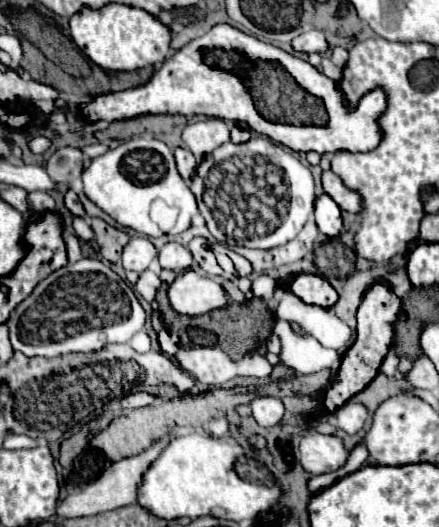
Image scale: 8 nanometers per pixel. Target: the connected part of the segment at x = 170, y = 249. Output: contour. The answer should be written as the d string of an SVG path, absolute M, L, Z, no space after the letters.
M166 243L158 251L158 261L160 261L162 269L170 269L174 273L180 273L192 265L192 255L180 243Z

